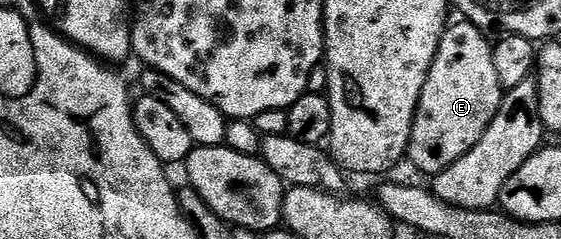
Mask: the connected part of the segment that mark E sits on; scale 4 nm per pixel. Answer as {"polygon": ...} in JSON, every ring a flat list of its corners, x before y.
{"polygon":[[469,21,458,22,462,23,451,22,442,34,414,114,408,159,427,177,439,175,460,161,484,137,484,129,502,104,504,92,492,65,494,49,491,40,486,40,487,32]]}

